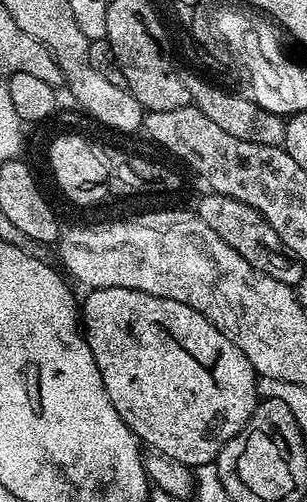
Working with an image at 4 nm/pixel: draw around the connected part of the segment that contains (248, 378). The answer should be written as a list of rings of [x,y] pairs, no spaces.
[[[92,288],[86,293],[87,297],[81,300],[81,327],[83,335],[87,337],[89,350],[93,350],[93,358],[97,362],[97,370],[101,370],[101,378],[105,382],[105,390],[121,418],[131,427],[135,437],[144,445],[147,444],[155,452],[160,452],[163,456],[168,456],[171,460],[176,460],[179,464],[188,464],[191,470],[196,470],[203,464],[210,464],[218,461],[219,452],[224,446],[237,435],[242,428],[251,422],[251,415],[255,409],[257,401],[260,399],[259,386],[253,366],[209,318],[197,314],[189,306],[181,302],[173,302],[169,298],[157,298],[153,294],[145,294],[137,290],[128,288]]]

